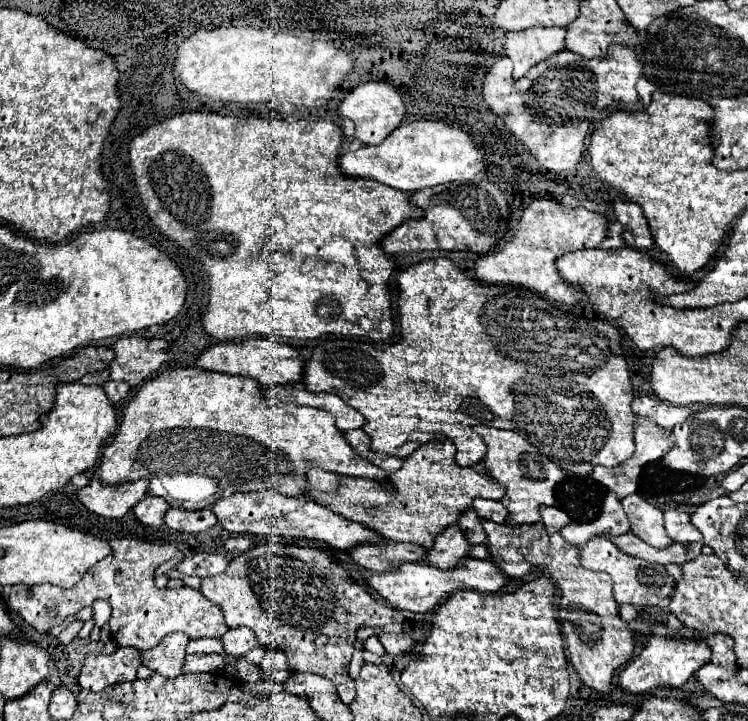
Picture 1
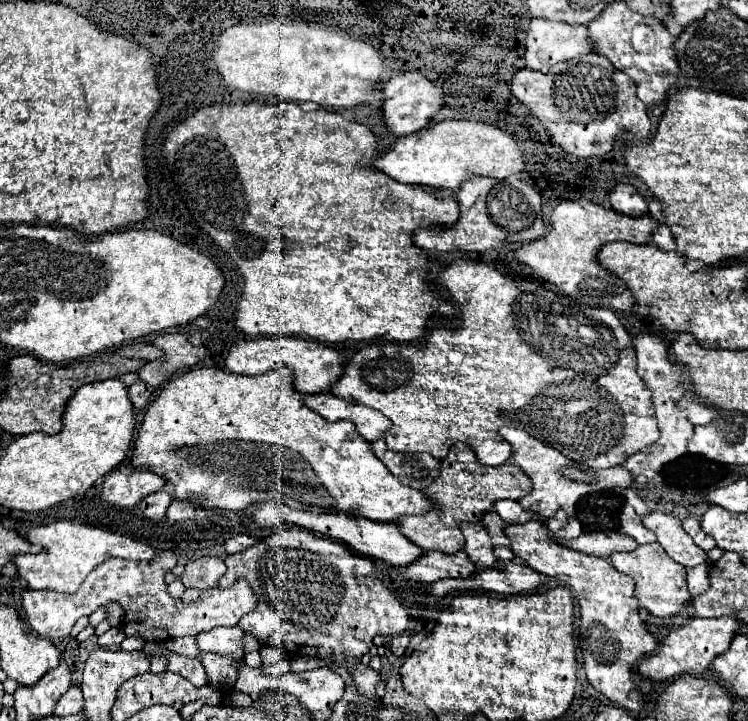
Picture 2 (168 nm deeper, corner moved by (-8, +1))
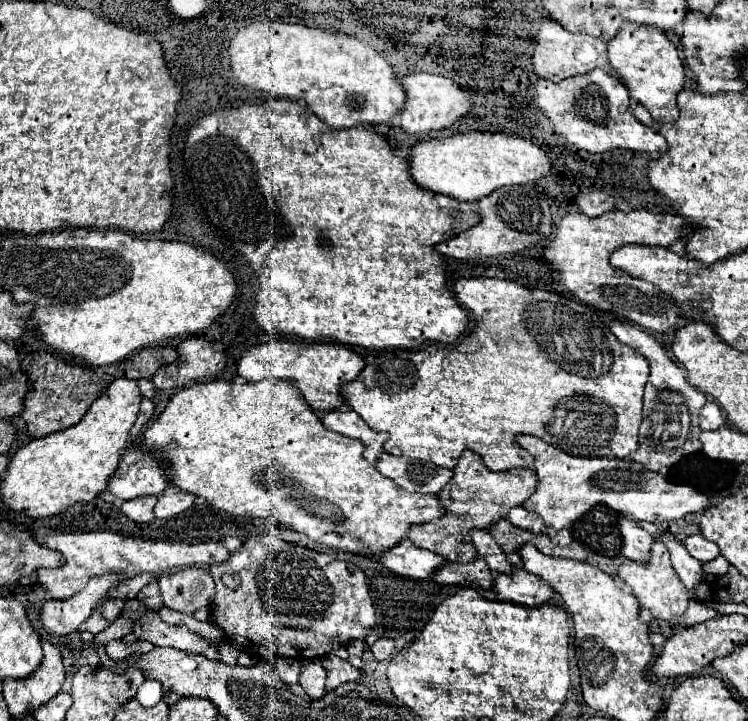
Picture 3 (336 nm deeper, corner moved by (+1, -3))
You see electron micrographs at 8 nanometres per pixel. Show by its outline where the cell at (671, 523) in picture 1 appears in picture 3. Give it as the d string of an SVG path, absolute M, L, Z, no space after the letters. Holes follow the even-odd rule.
M692 535L692 537L688 537L688 539L684 541L684 545L686 545L688 553L690 553L694 559L698 559L700 563L708 563L708 561L712 561L712 559L716 559L716 557L720 555L718 545L712 543L712 541L708 541L708 539L704 539L702 535Z

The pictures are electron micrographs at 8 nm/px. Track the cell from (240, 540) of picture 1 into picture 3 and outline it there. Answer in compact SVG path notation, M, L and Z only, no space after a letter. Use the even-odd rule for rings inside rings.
M110 531L54 535L54 537L48 537L48 547L60 551L66 559L66 565L60 569L38 569L40 585L48 593L52 593L54 599L70 599L74 593L86 587L88 579L104 575L104 573L118 573L126 579L132 579L140 573L160 575L168 569L178 569L178 567L222 563L230 557L228 549L216 541L188 545L188 543L176 543L176 541L148 541L148 539L124 537L120 533L110 533Z

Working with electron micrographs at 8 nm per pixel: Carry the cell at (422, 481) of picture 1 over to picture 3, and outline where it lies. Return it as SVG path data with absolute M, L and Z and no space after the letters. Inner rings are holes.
M466 449L454 467L454 477L438 493L440 503L446 507L442 525L412 525L408 537L428 551L438 551L452 563L470 563L478 557L474 543L470 543L472 529L488 529L508 515L512 507L522 505L538 487L538 477L534 469L510 469L510 471L490 471L478 453Z

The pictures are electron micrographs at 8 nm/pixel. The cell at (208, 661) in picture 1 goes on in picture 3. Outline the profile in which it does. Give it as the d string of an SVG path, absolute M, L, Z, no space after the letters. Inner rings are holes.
M306 659L302 661L302 671L300 671L300 685L308 693L310 699L320 699L324 697L326 689L326 671L320 663L320 659Z

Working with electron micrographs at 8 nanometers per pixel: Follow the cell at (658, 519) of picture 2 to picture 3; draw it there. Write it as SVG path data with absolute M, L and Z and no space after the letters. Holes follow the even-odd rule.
M660 537L658 541L662 541L668 547L670 557L672 557L672 565L674 565L678 577L682 579L684 587L688 591L694 591L696 585L704 581L702 563L698 563L676 537Z

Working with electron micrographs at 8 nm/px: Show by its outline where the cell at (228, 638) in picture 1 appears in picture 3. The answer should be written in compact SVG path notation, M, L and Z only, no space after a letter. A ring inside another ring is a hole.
M146 611L146 615L134 623L134 635L156 647L174 647L186 653L200 653L210 645L184 625L164 623L156 611Z

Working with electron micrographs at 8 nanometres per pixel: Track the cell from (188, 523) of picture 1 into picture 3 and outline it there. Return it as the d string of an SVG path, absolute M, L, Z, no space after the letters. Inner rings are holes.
M170 489L158 497L154 515L158 519L170 519L170 517L176 517L178 513L186 511L188 507L192 507L192 503L194 503L194 495L184 493L180 489Z

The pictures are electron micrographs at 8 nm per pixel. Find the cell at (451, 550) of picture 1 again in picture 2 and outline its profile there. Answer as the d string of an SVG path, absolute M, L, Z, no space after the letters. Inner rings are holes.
M463 523L463 537L465 537L463 551L469 555L471 563L475 563L477 569L495 567L499 563L497 557L493 555L491 537L481 523Z

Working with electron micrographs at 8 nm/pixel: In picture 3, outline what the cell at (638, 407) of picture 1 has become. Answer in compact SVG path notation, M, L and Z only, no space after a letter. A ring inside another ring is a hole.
M708 401L706 407L702 409L702 415L700 415L700 427L702 427L704 431L716 431L716 429L720 429L724 423L726 423L726 419L724 419L720 407L718 407L716 403Z

